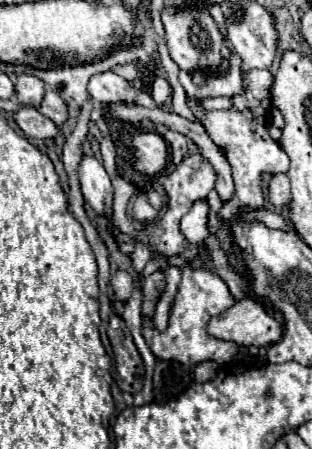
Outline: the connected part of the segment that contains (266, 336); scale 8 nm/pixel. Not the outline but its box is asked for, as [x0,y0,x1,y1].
[208,298,280,346]

